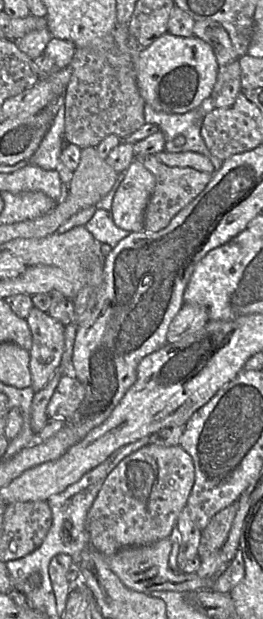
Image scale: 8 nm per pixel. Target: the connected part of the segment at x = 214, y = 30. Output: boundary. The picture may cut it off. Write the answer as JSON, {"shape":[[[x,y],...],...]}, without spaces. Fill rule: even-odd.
{"shape":[[[196,21],[193,36],[202,39],[212,47],[219,68],[240,58],[235,54],[228,32],[216,21]]]}

